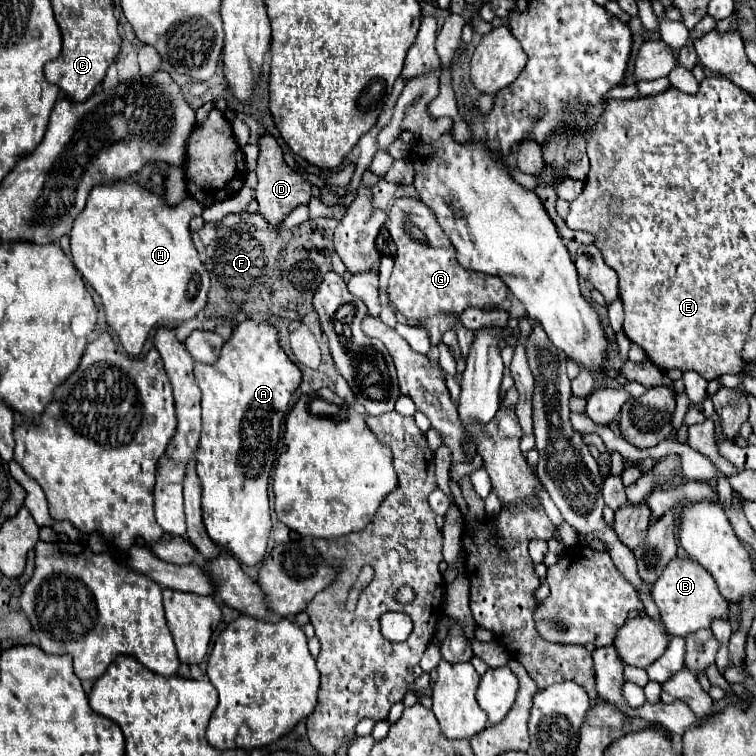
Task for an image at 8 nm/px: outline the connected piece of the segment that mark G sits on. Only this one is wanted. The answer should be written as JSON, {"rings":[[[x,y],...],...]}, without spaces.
{"rings":[[[404,196],[404,198],[394,200],[394,204],[388,208],[386,228],[398,248],[398,254],[394,258],[394,270],[390,276],[390,300],[396,304],[400,314],[404,314],[406,318],[420,320],[418,326],[424,326],[430,332],[432,346],[436,346],[442,340],[442,334],[454,326],[456,316],[460,316],[468,306],[488,310],[488,308],[494,308],[500,302],[504,302],[504,298],[508,294],[506,284],[498,276],[462,268],[456,260],[456,250],[454,250],[450,238],[446,236],[446,232],[440,228],[434,212],[428,206],[424,206],[424,202],[420,202],[418,198]]]}

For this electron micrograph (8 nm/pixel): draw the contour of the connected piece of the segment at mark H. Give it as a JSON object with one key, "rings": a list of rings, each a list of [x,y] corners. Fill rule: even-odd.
{"rings":[[[114,180],[110,184],[96,186],[88,196],[86,208],[74,220],[74,228],[70,232],[72,262],[82,278],[102,298],[106,322],[118,334],[120,344],[130,356],[138,356],[142,352],[152,328],[190,320],[204,310],[210,278],[198,258],[188,228],[190,220],[200,216],[203,210],[204,206],[192,198],[186,198],[178,206],[166,206],[164,198],[152,194],[146,186],[140,186],[134,180]]]}

